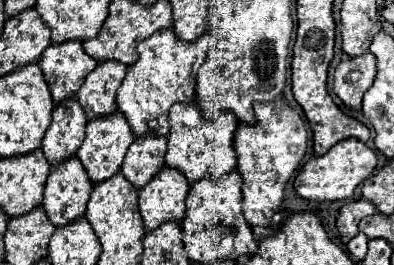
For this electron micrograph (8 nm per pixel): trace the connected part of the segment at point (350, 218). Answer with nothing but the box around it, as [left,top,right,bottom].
[336,198,376,244]

